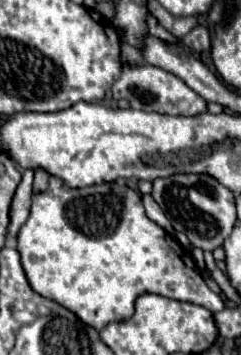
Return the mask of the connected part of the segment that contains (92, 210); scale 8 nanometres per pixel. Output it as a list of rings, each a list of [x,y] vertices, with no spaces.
[[[49,177],[49,187],[43,191],[43,193],[33,193],[33,203],[31,203],[31,213],[29,213],[29,219],[25,221],[25,225],[21,227],[19,235],[17,235],[17,249],[21,249],[21,265],[25,269],[25,275],[29,279],[29,285],[43,297],[63,305],[65,309],[71,309],[83,323],[87,325],[93,325],[97,331],[103,329],[107,323],[111,321],[125,321],[133,315],[133,303],[139,295],[143,293],[157,293],[157,295],[163,295],[163,297],[169,297],[169,299],[177,299],[177,301],[189,301],[189,303],[195,303],[195,305],[201,305],[205,309],[209,309],[211,313],[217,313],[225,307],[223,299],[213,293],[207,283],[203,281],[199,269],[195,267],[189,251],[185,251],[175,239],[171,239],[171,235],[167,235],[155,221],[147,219],[145,215],[145,209],[143,209],[143,203],[141,203],[141,195],[133,189],[129,189],[125,185],[125,181],[115,181],[115,183],[109,183],[109,185],[91,185],[91,187],[81,187],[81,189],[65,189],[65,185],[61,185],[61,181],[57,181],[57,177]]]

